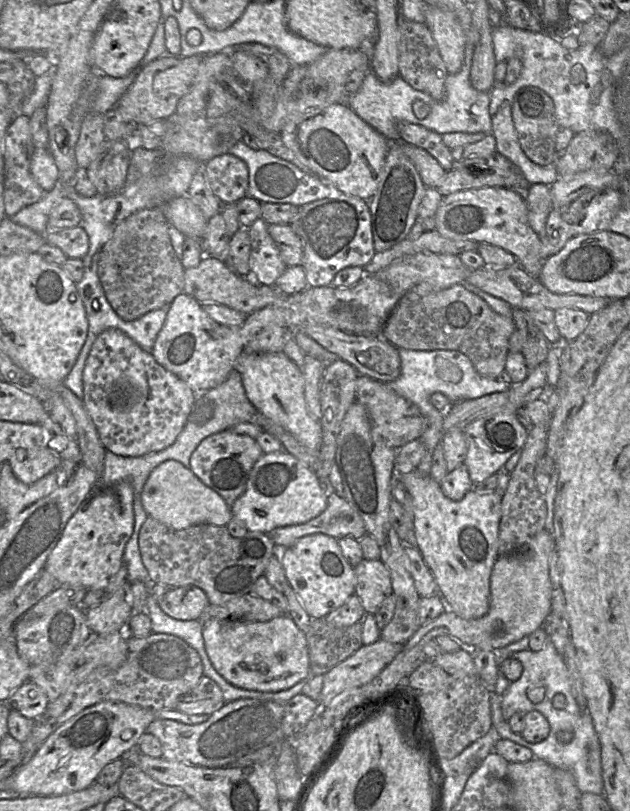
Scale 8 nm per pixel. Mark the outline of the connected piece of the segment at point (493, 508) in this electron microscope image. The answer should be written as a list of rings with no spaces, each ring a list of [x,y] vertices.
[[[416,469],[398,475],[398,482],[410,495],[414,510],[414,532],[417,549],[438,585],[438,593],[448,609],[463,619],[477,619],[489,610],[489,580],[492,567],[498,557],[498,533],[502,497],[496,493],[479,494],[473,488],[459,501],[447,498],[440,483],[430,475],[422,475]]]

